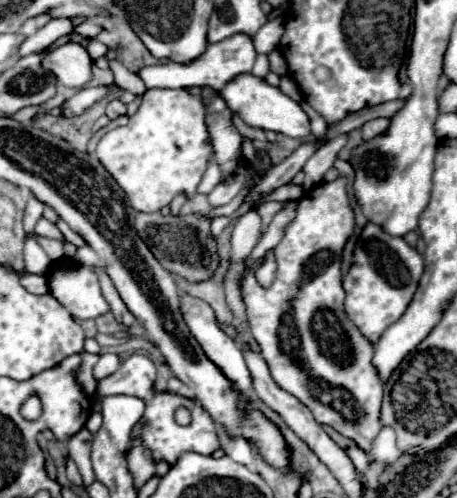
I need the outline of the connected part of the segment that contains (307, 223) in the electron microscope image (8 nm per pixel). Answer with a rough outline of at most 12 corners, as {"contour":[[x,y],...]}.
{"contour":[[346,178],[298,200],[246,276],[272,378],[370,450],[382,380],[344,312]]}

